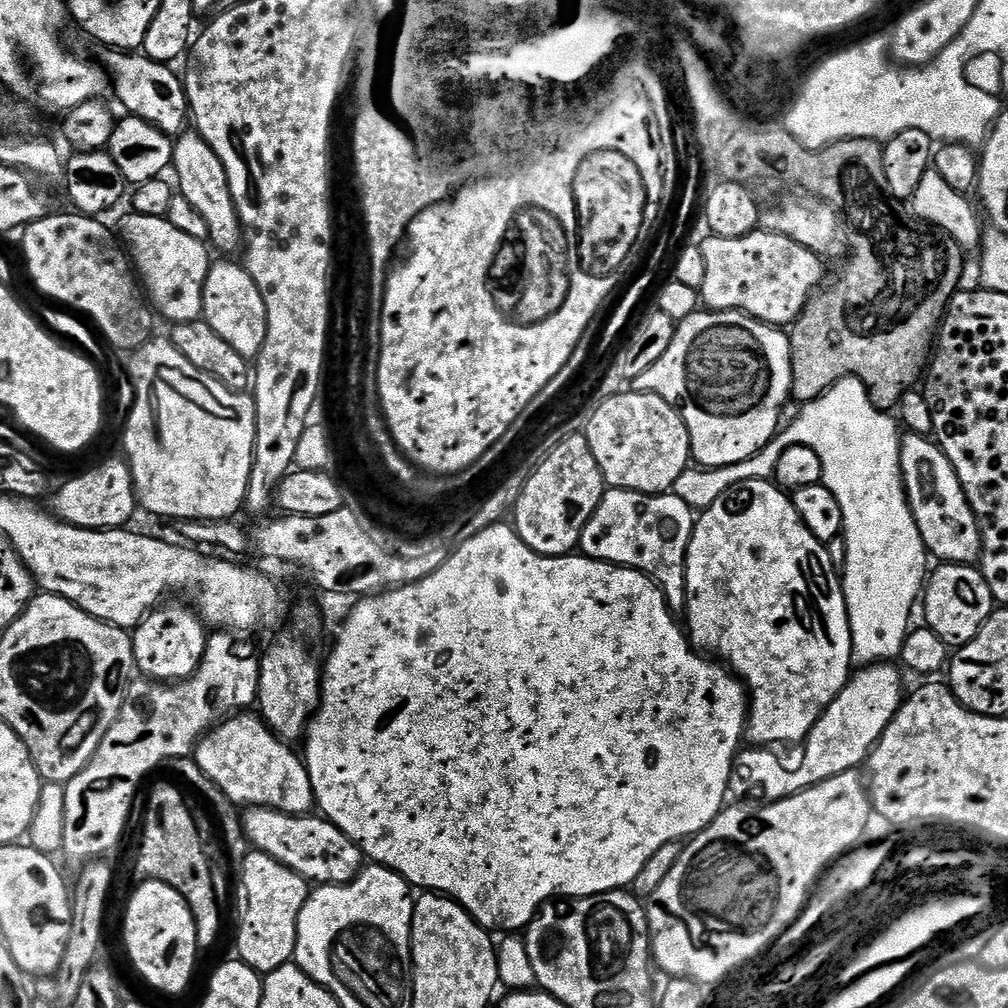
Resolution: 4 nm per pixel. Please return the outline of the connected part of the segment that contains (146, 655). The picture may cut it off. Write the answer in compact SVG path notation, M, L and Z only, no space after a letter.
M183 603L167 604L153 608L131 633L136 666L149 680L161 682L189 680L202 662L209 633L206 631L204 621L191 607Z

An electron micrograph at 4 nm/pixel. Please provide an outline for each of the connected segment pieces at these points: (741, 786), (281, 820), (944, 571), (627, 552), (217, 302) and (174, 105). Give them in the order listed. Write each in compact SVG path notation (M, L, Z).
M892 662L861 667L820 715L808 739L803 741L800 764L793 768L784 764L776 753L779 751L772 746L748 746L737 752L728 783L729 793L735 797L748 796L751 792L760 796L764 792L763 799L771 802L798 794L818 782L826 782L826 778L834 778L834 774L859 769L906 699L906 687L899 671L901 669Z
M249 808L243 813L242 823L244 833L249 845L257 852L270 854L282 866L294 870L298 875L313 885L321 884L349 884L354 877L365 867L366 857L353 840L346 838L338 826L334 826L329 820L320 814L305 814L303 816L291 816L285 812L275 812L272 808Z
M946 563L936 567L931 569L922 593L923 623L934 630L942 642L953 649L961 648L978 634L978 630L982 630L986 618L990 618L994 611L992 591L979 567Z
M608 488L602 502L598 502L598 510L594 510L582 530L579 551L595 560L646 574L660 585L673 613L680 614L688 603L686 558L696 521L693 508L673 494Z
M213 263L209 267L204 287L202 318L210 326L214 326L216 333L225 342L230 342L230 346L234 346L234 350L238 350L238 354L249 358L259 356L268 333L266 302L262 302L262 294L258 290L258 286L254 286L254 278L250 278L243 263Z
M105 48L100 52L98 60L109 75L113 95L116 94L129 115L140 117L171 136L185 131L190 118L187 87L171 65L154 62L142 52Z

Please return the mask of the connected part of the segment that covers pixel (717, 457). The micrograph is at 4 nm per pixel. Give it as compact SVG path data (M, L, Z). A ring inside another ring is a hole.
M697 310L679 321L670 347L654 366L647 368L634 385L637 392L658 394L680 411L690 434L692 460L703 469L734 466L758 454L781 427L780 415L792 394L792 342L787 331L777 325L755 320L745 312Z

